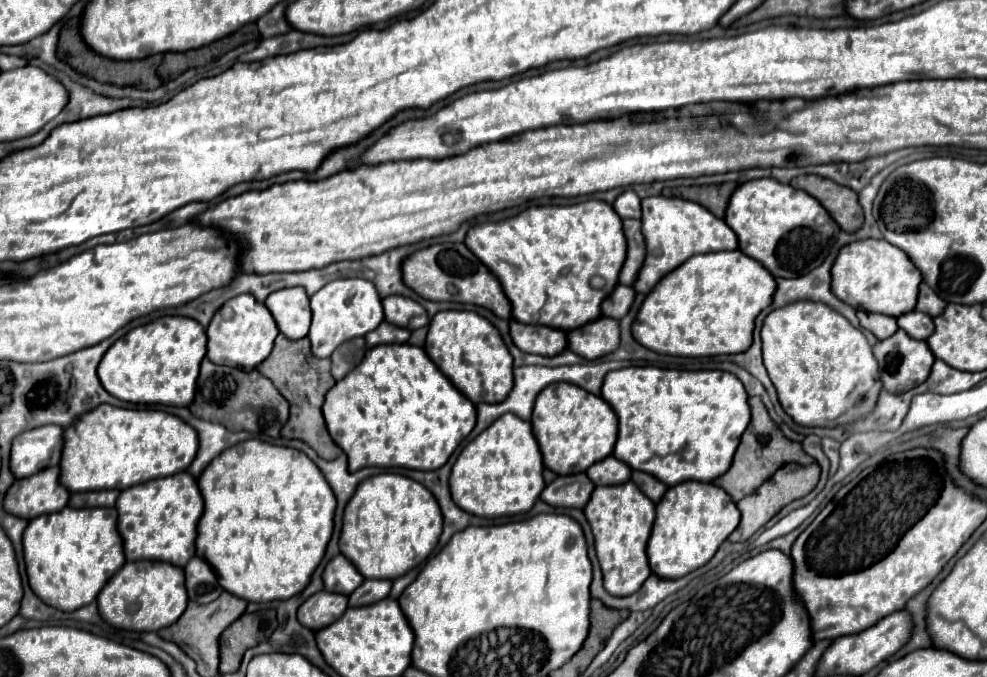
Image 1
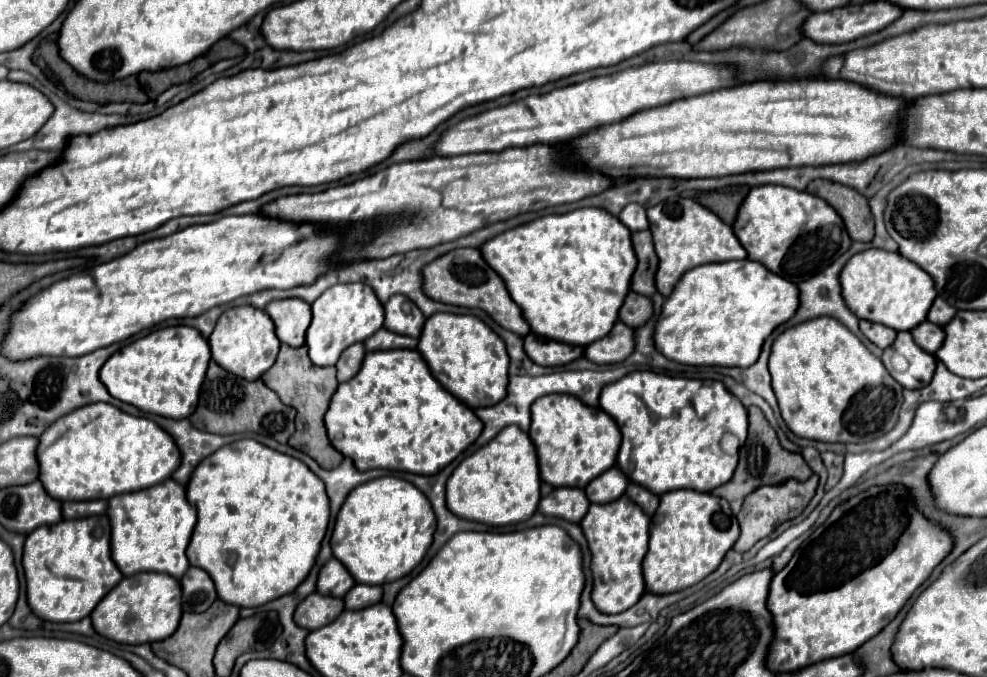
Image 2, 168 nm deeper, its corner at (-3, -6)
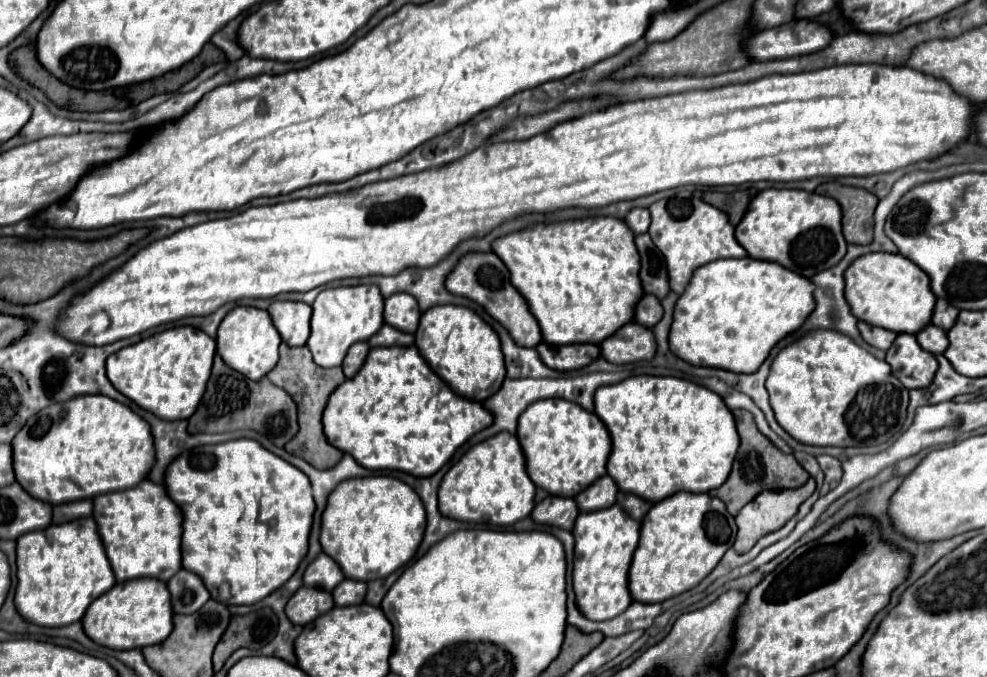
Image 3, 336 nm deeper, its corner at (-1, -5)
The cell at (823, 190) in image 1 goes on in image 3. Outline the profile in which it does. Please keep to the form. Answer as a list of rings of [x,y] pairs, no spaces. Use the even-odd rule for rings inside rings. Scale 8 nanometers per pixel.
[[[837,181],[825,183],[823,191],[841,205],[843,235],[847,243],[869,245],[873,241],[873,211],[879,199],[865,189],[847,187]]]

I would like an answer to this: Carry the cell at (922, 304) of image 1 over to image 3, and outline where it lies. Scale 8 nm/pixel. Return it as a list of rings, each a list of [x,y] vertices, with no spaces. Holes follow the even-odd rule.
[[[937,299],[935,309],[933,309],[931,323],[933,323],[933,325],[937,325],[937,327],[941,327],[941,325],[951,325],[951,327],[953,327],[953,323],[955,323],[957,315],[959,315],[957,307],[949,305],[945,299]]]

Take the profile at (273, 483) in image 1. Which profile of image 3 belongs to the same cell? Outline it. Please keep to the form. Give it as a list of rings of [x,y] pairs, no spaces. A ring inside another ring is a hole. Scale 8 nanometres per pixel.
[[[253,439],[203,445],[181,453],[169,465],[165,487],[183,513],[183,569],[201,575],[213,599],[221,599],[219,589],[223,583],[229,583],[231,595],[225,599],[227,605],[253,605],[283,587],[307,555],[317,509],[309,479],[305,479],[303,471],[297,471],[297,467],[263,449]]]

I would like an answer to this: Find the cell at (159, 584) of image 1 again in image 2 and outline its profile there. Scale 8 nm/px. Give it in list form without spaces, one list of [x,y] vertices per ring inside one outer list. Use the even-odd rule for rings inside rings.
[[[143,572],[123,578],[91,612],[95,632],[119,644],[145,644],[165,640],[167,636],[171,636],[171,632],[175,632],[179,620],[181,620],[179,580],[157,572]]]

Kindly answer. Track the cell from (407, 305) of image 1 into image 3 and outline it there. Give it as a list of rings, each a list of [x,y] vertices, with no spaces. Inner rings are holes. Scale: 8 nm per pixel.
[[[395,293],[389,299],[385,299],[385,323],[405,331],[405,333],[415,333],[419,325],[421,311],[417,307],[417,301],[407,295],[407,293]]]

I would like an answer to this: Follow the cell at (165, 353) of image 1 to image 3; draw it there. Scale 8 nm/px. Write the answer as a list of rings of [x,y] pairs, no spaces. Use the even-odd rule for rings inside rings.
[[[175,327],[143,339],[135,345],[123,347],[107,359],[107,377],[113,387],[135,401],[139,407],[153,411],[161,419],[189,419],[211,375],[215,355],[215,341],[197,327]]]

